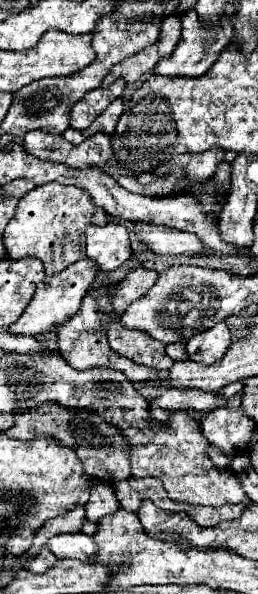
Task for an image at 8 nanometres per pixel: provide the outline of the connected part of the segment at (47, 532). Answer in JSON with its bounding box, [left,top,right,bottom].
[21,506,85,560]

